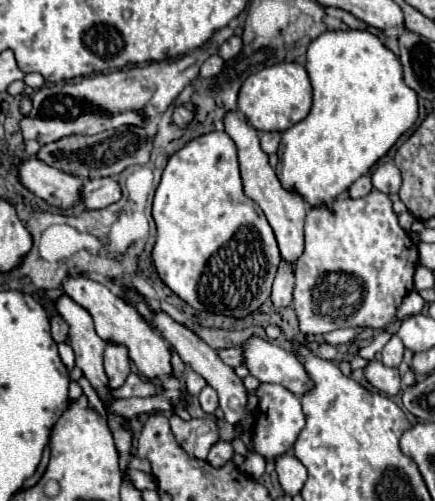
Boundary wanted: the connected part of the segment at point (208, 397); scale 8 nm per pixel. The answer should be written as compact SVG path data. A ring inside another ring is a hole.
M209 385L199 393L199 403L201 403L201 409L205 413L213 413L217 409L217 391L211 389Z

